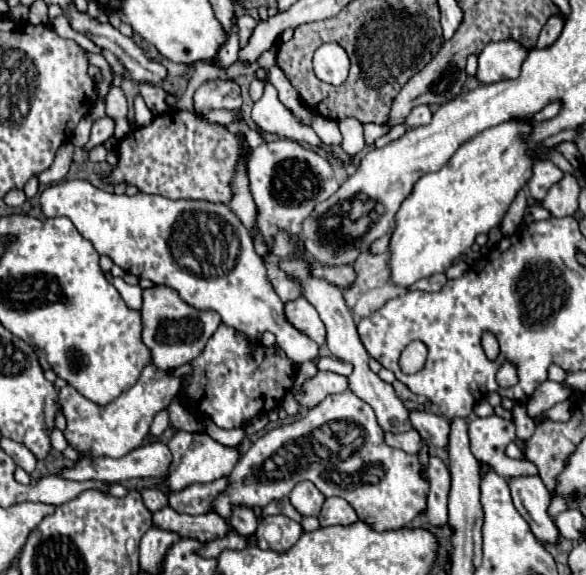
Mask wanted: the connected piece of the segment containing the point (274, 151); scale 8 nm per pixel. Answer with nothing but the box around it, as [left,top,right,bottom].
[249,139,339,251]

